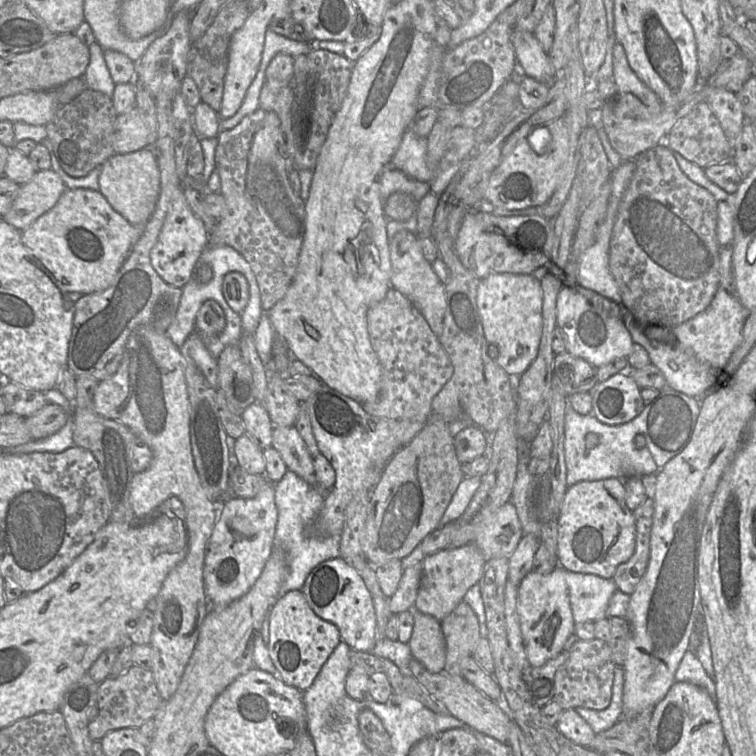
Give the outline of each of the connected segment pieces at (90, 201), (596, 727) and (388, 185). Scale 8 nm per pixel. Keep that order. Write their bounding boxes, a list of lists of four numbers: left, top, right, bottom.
[[21,188,143,295],[575,666,624,734],[379,166,430,203]]

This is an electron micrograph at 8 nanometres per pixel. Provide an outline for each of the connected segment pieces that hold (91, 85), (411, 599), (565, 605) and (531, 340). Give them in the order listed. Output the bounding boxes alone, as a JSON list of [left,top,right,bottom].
[[83,42,116,99],[389,563,422,615],[517,565,575,666],[477,273,543,377]]

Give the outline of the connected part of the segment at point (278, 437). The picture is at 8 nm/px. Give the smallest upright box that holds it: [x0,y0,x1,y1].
[272,426,317,487]

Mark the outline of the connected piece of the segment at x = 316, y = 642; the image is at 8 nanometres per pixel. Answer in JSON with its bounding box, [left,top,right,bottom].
[267,590,341,692]

